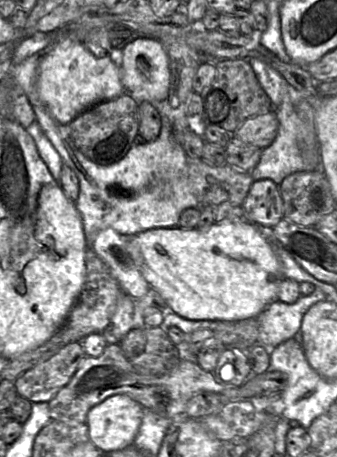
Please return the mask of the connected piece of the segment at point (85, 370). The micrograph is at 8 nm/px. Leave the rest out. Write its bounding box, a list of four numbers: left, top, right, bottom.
[48,343,246,423]

